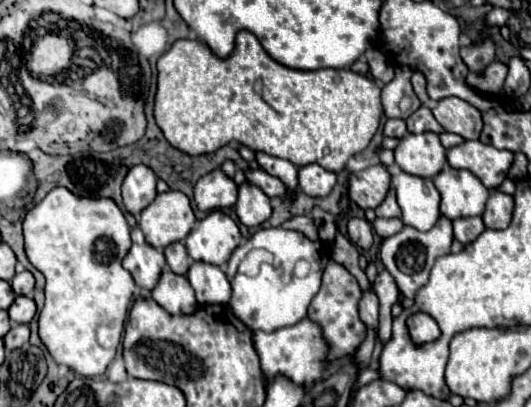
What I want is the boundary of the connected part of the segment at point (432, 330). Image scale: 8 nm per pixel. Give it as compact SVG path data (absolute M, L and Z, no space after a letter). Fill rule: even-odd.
M415 313L407 319L407 329L411 333L411 339L415 345L425 345L433 343L441 337L441 331L437 323L427 315L427 313Z

